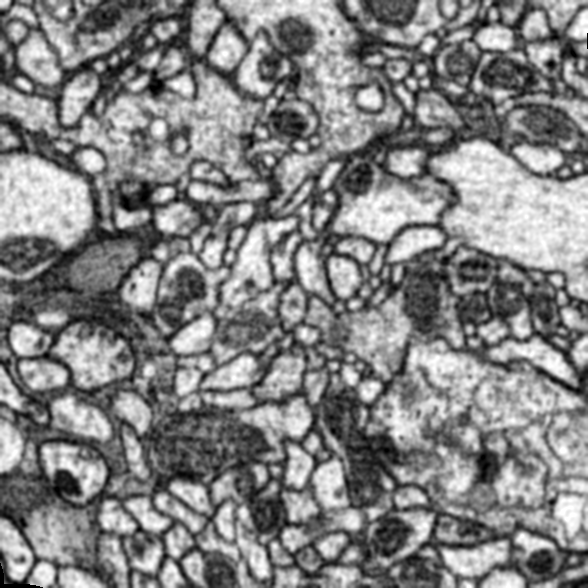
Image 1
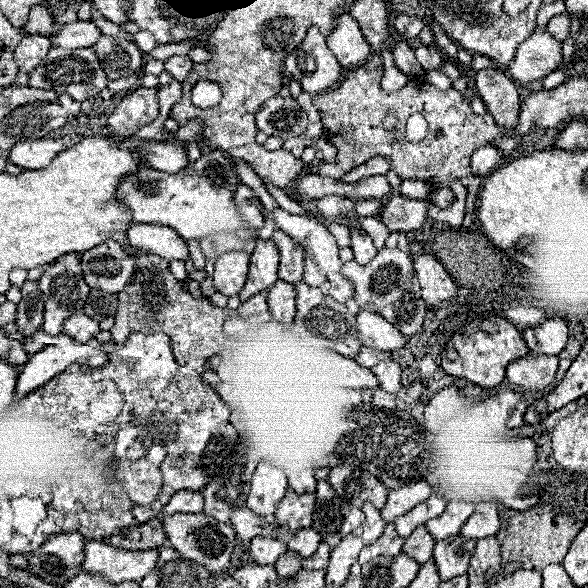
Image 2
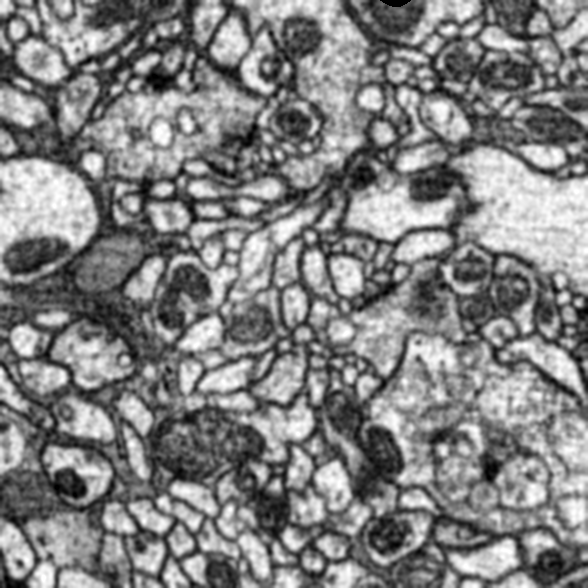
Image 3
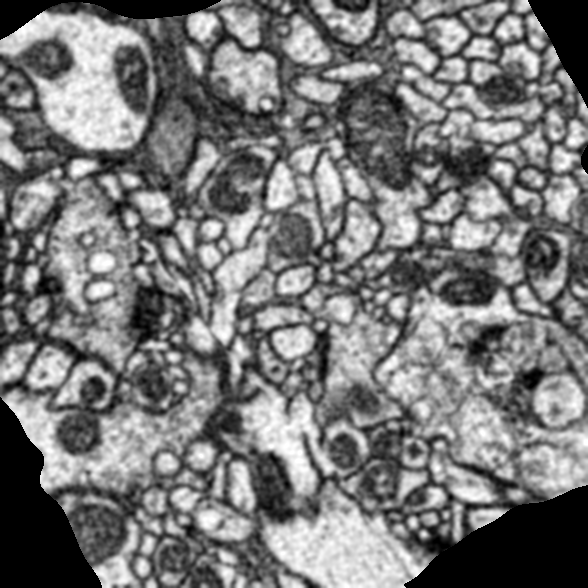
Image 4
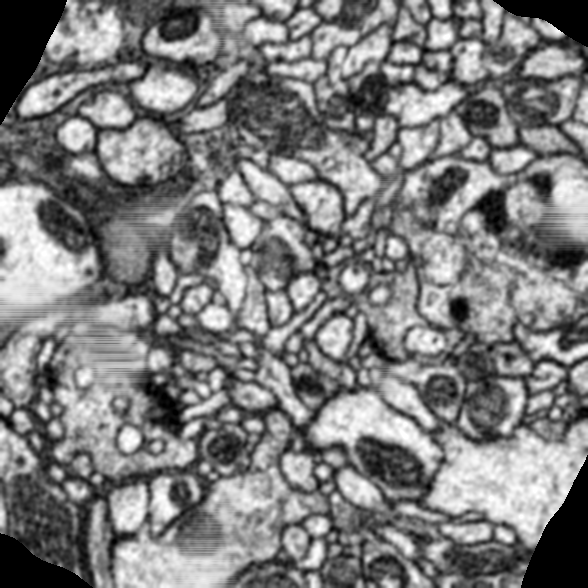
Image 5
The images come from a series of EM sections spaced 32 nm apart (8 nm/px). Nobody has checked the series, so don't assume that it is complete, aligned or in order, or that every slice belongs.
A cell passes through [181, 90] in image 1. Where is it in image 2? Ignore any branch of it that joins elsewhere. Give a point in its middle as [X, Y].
[394, 80]

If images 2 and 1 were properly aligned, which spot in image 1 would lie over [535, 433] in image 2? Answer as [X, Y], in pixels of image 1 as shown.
[41, 437]

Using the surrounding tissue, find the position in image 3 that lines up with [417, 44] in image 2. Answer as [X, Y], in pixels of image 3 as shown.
[159, 48]

